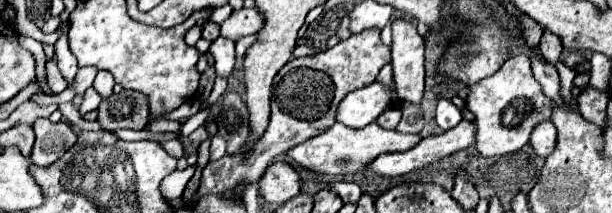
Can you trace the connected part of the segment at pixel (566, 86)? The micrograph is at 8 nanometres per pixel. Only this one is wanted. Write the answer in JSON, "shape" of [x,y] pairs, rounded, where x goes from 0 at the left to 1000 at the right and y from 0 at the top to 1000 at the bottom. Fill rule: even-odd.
{"shape":[[[912,291],[912,300],[908,300],[908,319],[912,319],[915,376],[918,376],[918,423],[915,423],[915,432],[922,441],[922,460],[925,460],[925,469],[931,469],[931,460],[935,460],[931,413],[935,413],[935,376],[938,376],[941,338],[938,338],[931,310],[925,310],[922,291]]]}

